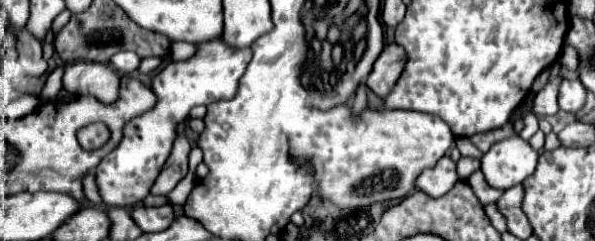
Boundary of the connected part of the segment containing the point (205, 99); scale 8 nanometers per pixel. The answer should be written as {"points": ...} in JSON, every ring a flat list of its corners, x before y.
{"points":[[222,39,206,41,196,47,198,53,192,59,178,63,172,61,153,78,152,90,156,91,158,103,154,109,126,123,120,145,99,163,95,180,98,193,106,205,130,207,142,201,150,193,154,179,170,155,176,137,176,125,188,117,190,109,196,105,210,105,212,101,220,99,232,99,236,95,238,79,246,71,252,51,232,49]]}

